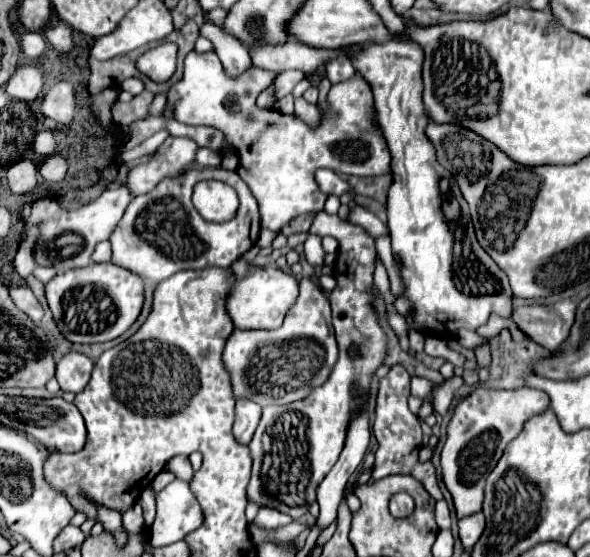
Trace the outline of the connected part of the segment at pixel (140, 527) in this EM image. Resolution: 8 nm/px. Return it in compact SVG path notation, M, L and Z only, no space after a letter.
M134 503L132 511L122 513L122 523L124 523L126 531L132 533L132 535L146 533L146 529L144 529L144 517L142 517L142 507L138 503Z

